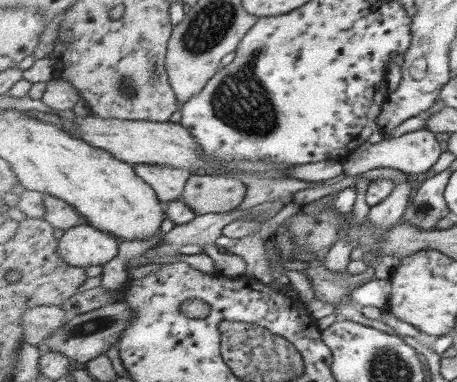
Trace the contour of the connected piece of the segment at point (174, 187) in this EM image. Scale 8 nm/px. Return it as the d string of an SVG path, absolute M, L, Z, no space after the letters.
M136 164L136 172L144 181L153 186L154 191L163 203L180 200L191 176L188 170L176 166L158 164Z

